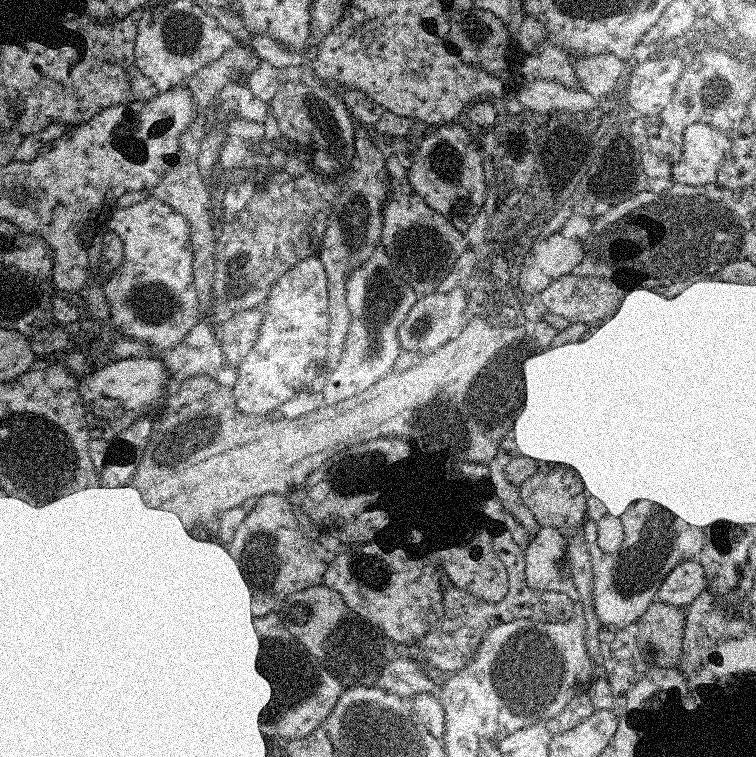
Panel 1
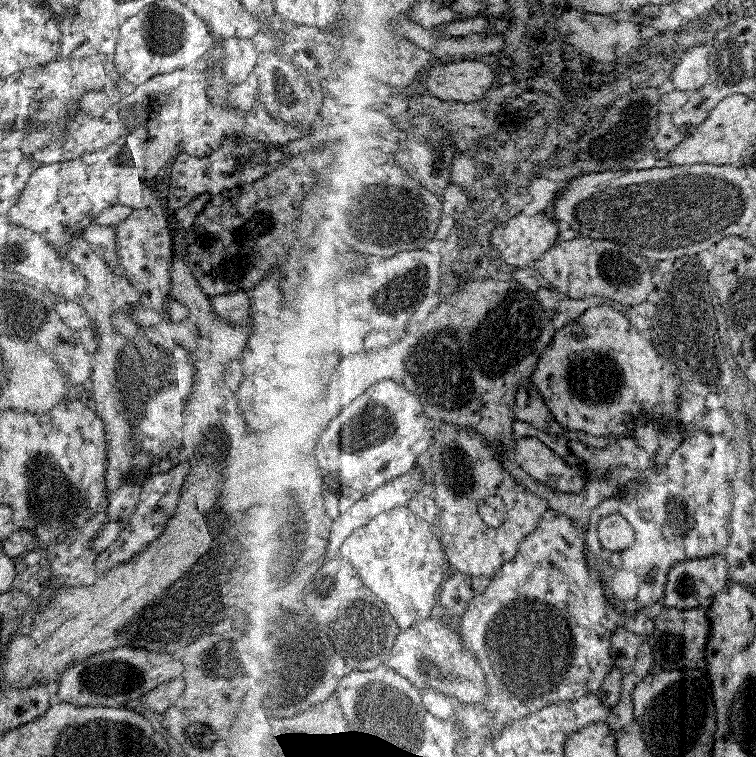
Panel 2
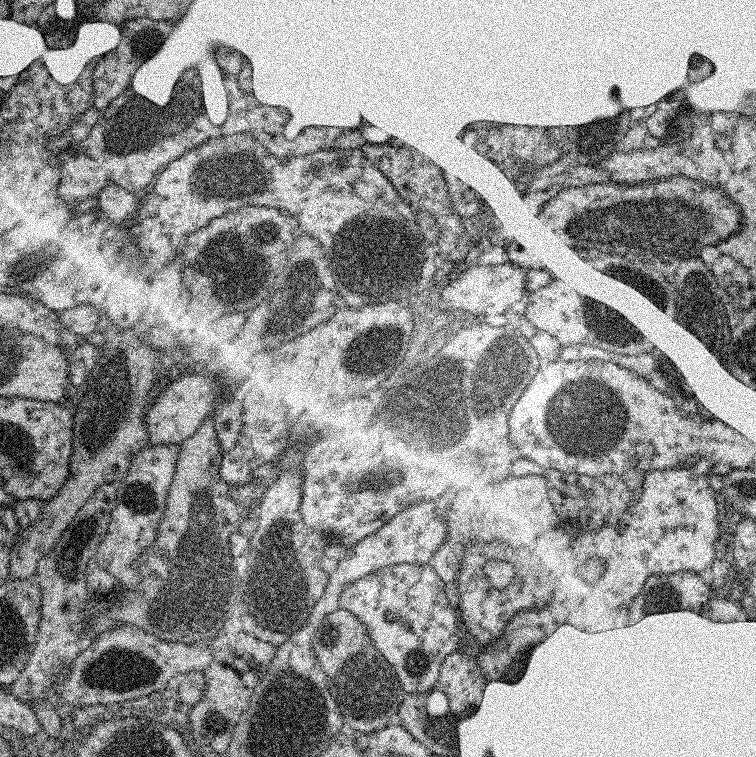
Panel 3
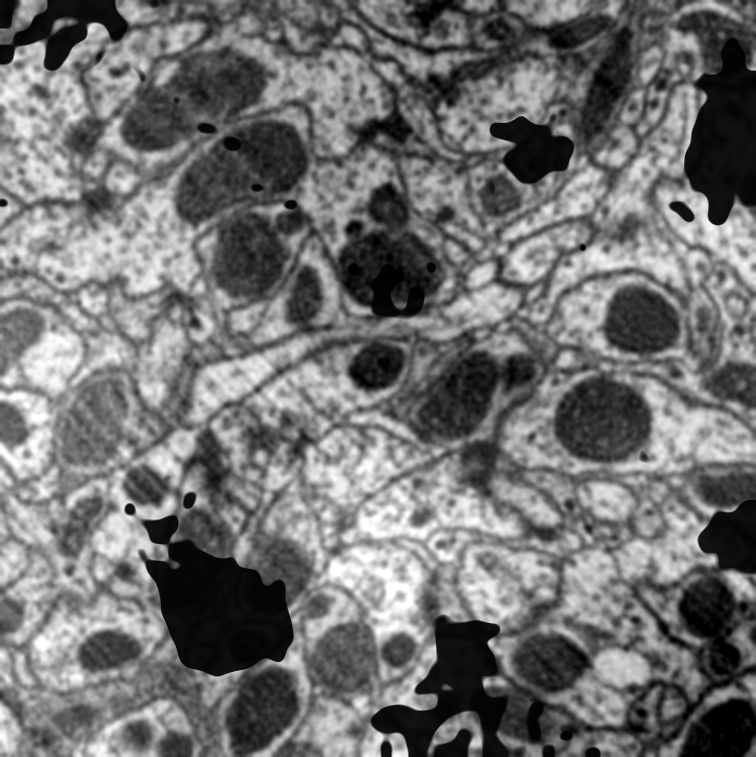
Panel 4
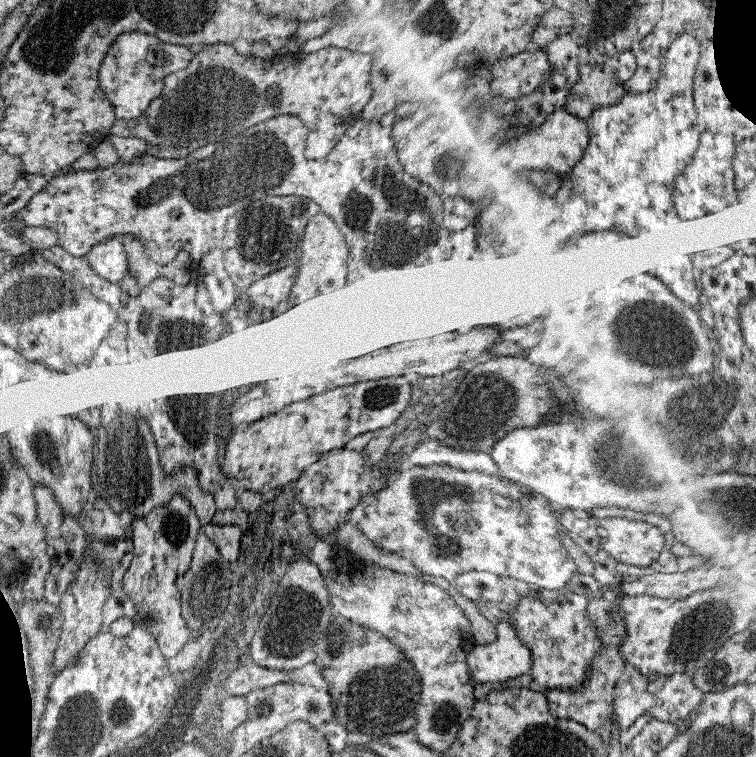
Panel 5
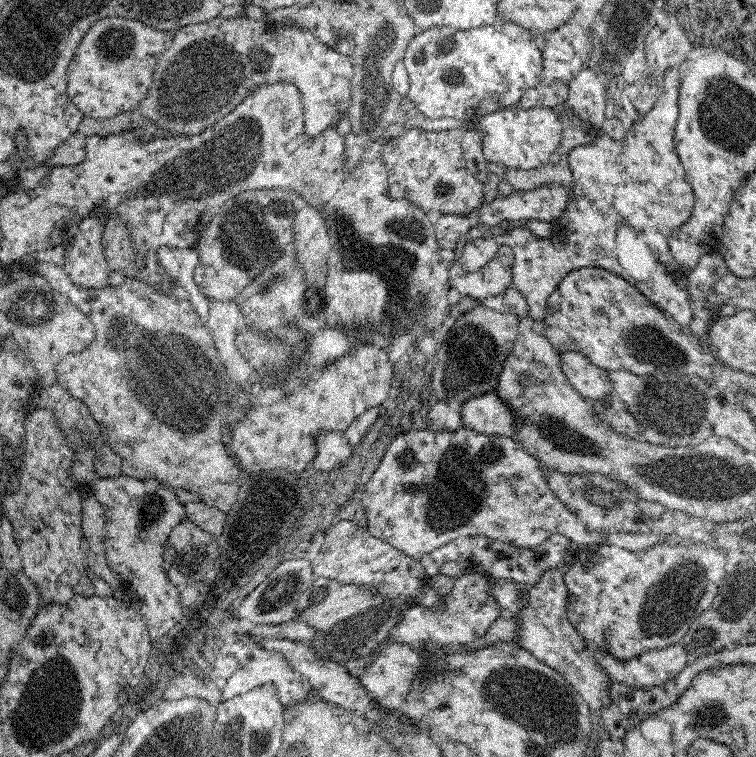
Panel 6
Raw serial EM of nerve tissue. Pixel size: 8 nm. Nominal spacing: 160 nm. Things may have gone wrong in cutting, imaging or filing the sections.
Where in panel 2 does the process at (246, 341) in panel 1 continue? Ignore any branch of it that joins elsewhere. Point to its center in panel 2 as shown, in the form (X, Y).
(235, 308)

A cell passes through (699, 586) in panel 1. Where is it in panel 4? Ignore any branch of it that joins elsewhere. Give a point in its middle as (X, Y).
(710, 603)

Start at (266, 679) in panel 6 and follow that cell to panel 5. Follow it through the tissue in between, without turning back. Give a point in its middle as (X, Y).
(272, 709)

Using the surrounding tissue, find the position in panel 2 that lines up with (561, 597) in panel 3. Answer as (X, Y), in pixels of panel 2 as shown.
(551, 554)

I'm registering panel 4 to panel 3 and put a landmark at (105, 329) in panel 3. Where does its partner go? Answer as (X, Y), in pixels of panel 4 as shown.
(108, 318)

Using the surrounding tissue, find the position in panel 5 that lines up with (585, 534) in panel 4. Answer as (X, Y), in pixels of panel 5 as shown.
(608, 569)

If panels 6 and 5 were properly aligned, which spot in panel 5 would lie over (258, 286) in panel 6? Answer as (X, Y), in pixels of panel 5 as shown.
(276, 269)

